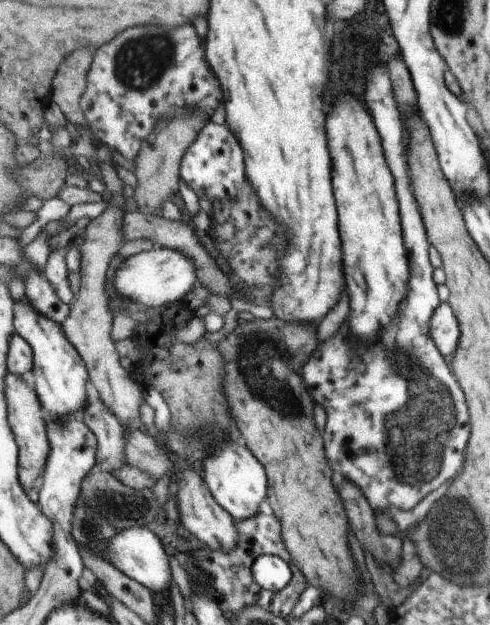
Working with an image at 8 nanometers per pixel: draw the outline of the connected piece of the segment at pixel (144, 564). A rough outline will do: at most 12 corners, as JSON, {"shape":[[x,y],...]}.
{"shape":[[146,526],[122,530],[108,561],[154,594],[170,593],[173,568]]}

